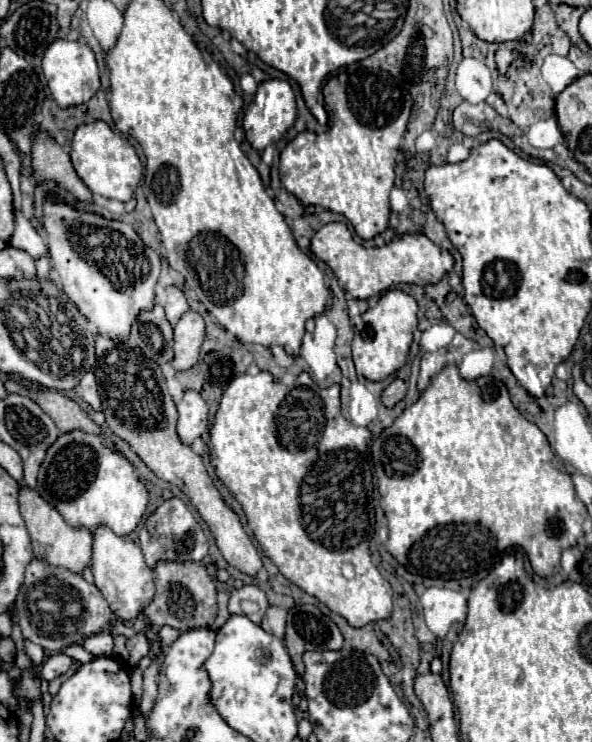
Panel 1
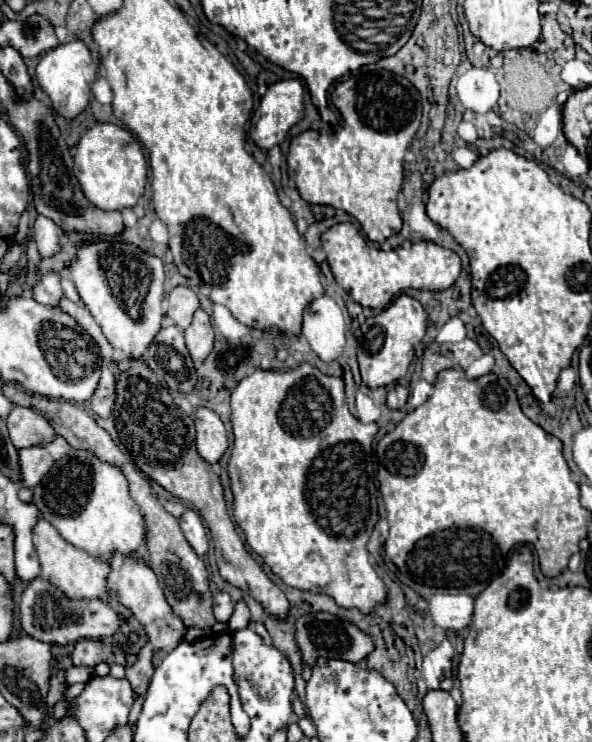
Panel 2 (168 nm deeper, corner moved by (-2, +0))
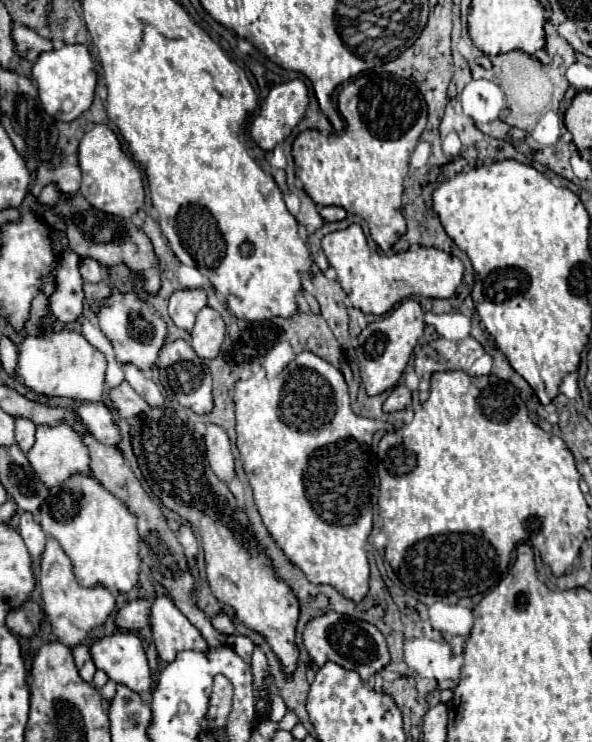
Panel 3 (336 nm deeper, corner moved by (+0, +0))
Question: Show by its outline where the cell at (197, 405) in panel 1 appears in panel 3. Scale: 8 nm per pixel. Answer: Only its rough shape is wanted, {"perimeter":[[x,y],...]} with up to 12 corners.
{"perimeter":[[209,425],[205,445],[213,473],[233,481],[235,463],[227,433]]}

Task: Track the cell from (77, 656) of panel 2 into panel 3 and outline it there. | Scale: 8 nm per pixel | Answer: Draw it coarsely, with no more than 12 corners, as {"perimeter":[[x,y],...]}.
{"perimeter":[[137,635],[97,639],[91,655],[115,683],[141,695],[155,681]]}

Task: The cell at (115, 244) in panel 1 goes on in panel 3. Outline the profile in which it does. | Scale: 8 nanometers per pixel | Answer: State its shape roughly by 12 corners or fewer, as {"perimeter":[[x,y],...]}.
{"perimeter":[[115,293],[97,319],[119,363],[155,367],[167,325],[135,293]]}

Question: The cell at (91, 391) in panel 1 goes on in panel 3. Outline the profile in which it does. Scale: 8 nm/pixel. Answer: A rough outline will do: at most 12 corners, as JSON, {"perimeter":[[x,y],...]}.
{"perimeter":[[127,381],[109,389],[109,399],[119,415],[133,419],[151,411]]}

